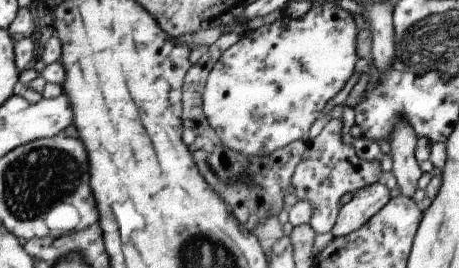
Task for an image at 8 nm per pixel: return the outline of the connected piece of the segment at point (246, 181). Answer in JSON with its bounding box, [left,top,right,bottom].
[180,24,305,231]

